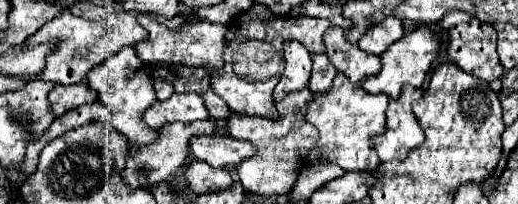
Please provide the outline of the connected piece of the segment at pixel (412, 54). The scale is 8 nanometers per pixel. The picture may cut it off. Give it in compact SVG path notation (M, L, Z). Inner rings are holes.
M419 26L415 32L409 32L405 34L401 40L397 40L395 44L391 44L383 54L381 54L381 62L383 62L383 68L379 74L375 76L369 76L363 80L363 90L371 92L371 94L379 94L379 92L385 92L389 94L389 98L397 98L399 96L399 90L403 84L411 84L415 88L421 88L431 64L435 62L437 54L439 54L439 48L441 48L441 40L429 30L429 26Z

